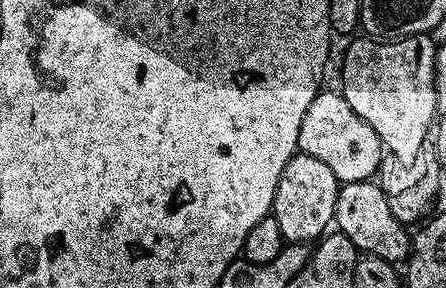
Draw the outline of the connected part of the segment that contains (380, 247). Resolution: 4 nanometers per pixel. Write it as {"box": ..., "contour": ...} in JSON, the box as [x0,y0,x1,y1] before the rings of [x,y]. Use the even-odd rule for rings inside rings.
{"box":[333,180,411,263],"contour":[[[376,180],[347,181],[337,190],[333,220],[336,228],[362,254],[370,257],[381,257],[394,263],[404,262],[411,248],[411,233],[401,224],[395,215],[391,215],[391,207],[387,207],[387,195],[383,195],[380,184]]]}

